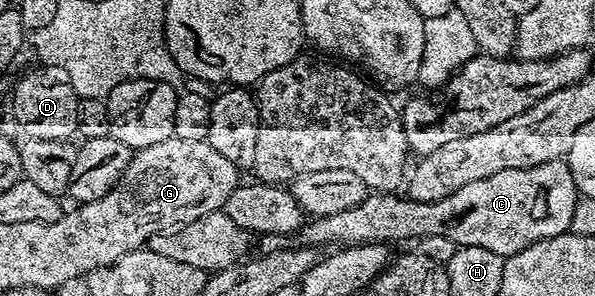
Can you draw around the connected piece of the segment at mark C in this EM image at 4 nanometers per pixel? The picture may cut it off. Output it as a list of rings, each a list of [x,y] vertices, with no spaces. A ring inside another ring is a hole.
[[[564,159],[543,162],[539,166],[520,168],[519,170],[503,170],[499,174],[491,174],[491,178],[479,178],[479,182],[470,182],[469,185],[463,186],[451,194],[447,194],[447,198],[439,198],[430,204],[424,204],[418,200],[410,200],[408,198],[402,198],[402,200],[400,200],[399,197],[400,195],[397,194],[370,194],[359,206],[353,206],[351,210],[343,210],[340,214],[327,214],[326,216],[312,217],[308,222],[302,224],[300,232],[296,233],[296,243],[306,248],[316,249],[320,249],[322,247],[321,244],[335,244],[331,246],[352,246],[355,244],[388,245],[390,243],[389,240],[413,240],[413,242],[420,242],[427,234],[440,234],[443,238],[451,238],[451,242],[455,242],[460,247],[483,247],[484,250],[491,250],[494,251],[495,254],[508,258],[515,254],[519,254],[523,250],[527,250],[527,246],[531,246],[535,242],[562,236],[564,232],[570,231],[573,226],[573,219],[575,218],[575,208],[579,201],[579,193],[575,184],[575,178],[571,174],[569,165]]]

